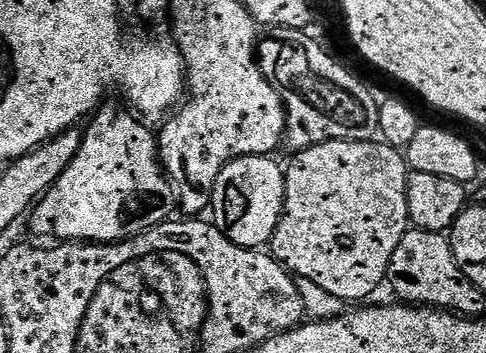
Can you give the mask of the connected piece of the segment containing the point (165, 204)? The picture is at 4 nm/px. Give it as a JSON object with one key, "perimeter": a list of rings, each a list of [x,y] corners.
{"perimeter":[[[105,103],[98,108],[97,112],[88,122],[88,125],[90,124],[89,130],[87,128],[84,130],[81,138],[81,147],[75,155],[75,159],[67,167],[67,171],[63,171],[61,178],[49,188],[48,193],[37,202],[35,208],[32,210],[33,229],[39,236],[57,237],[53,239],[61,243],[116,243],[119,241],[129,241],[133,237],[140,237],[148,233],[149,230],[154,229],[157,225],[165,224],[166,221],[170,220],[176,214],[173,212],[178,212],[179,193],[168,172],[162,166],[158,138],[143,122],[137,120],[141,120],[138,114],[125,103],[122,103],[122,105],[108,105],[108,103]]]}

